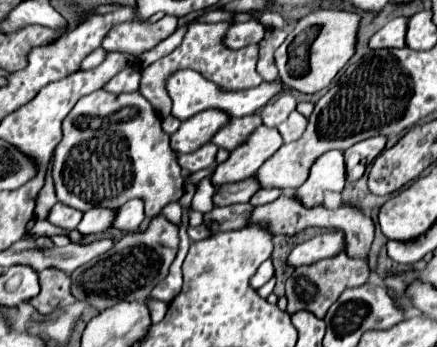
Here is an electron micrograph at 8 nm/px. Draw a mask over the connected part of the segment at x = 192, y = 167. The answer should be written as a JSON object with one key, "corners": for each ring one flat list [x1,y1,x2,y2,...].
{"corners":[[209,142,194,153,179,154,178,163,180,163,180,167,188,169,190,173,200,171,200,169,208,169,214,163,214,157,216,157,218,149,214,143]]}

